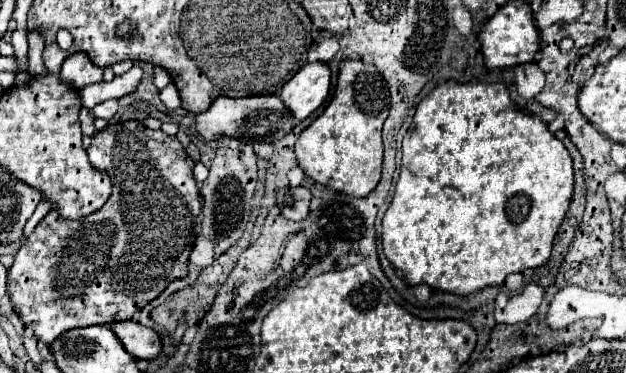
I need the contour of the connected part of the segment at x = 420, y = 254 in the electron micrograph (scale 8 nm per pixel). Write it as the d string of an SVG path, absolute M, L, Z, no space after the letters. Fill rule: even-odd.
M448 80L442 86L436 86L416 108L414 120L404 134L402 140L402 170L400 178L396 182L394 198L384 212L382 218L382 242L384 242L384 254L392 262L394 268L402 270L408 284L428 284L430 288L446 290L460 296L470 296L486 286L498 286L504 284L506 276L512 272L524 272L528 268L538 268L548 262L556 232L560 224L566 218L570 198L574 190L574 168L572 158L566 150L566 146L548 130L548 126L534 114L528 114L526 110L514 108L514 102L508 98L508 90L502 82L498 84L484 84L478 80L470 80L466 84L460 84L456 80Z

